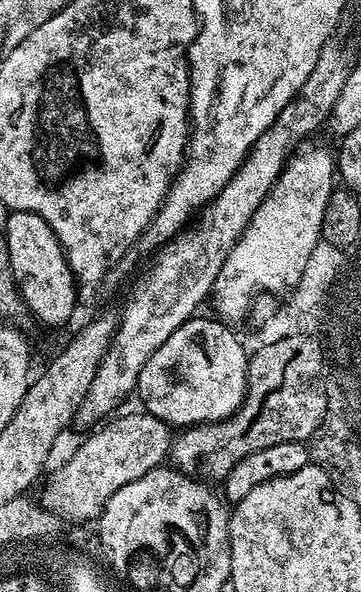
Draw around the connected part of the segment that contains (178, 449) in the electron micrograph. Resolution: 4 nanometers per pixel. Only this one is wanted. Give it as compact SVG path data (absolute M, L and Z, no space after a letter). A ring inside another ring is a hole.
M285 337L268 348L259 346L248 359L247 393L239 409L227 420L217 420L214 424L196 424L182 429L171 441L169 460L186 476L202 477L207 482L222 482L226 480L229 470L233 470L233 466L241 462L241 458L257 450L265 450L265 446L294 440L310 441L320 431L323 413L323 396L315 396L315 400L307 396L307 400L303 400L303 408L299 408L299 396L295 396L295 337Z

